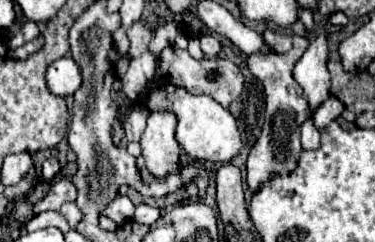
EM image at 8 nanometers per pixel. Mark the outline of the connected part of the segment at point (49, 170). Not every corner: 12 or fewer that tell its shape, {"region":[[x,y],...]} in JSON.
{"region":[[54,157],[42,165],[42,177],[46,181],[58,175],[60,163]]}

